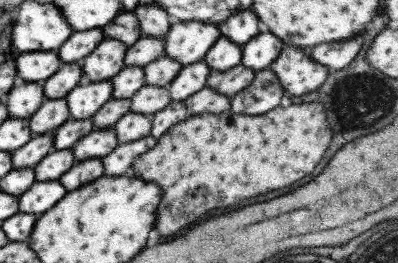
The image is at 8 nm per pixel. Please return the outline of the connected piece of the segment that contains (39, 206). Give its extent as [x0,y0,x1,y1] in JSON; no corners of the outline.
[18,180,66,216]

